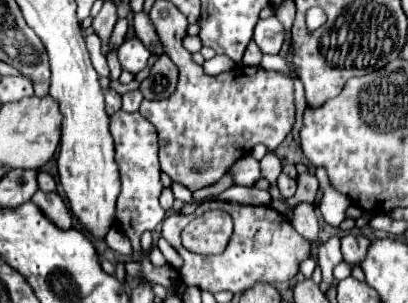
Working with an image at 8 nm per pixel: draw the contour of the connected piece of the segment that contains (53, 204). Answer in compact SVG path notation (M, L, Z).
M34 193L32 203L38 205L38 209L60 229L70 229L72 225L72 215L70 209L66 207L64 199L58 193Z

